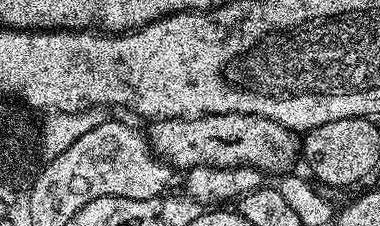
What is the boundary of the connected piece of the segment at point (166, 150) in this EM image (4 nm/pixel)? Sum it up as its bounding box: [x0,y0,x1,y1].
[146,114,298,172]

